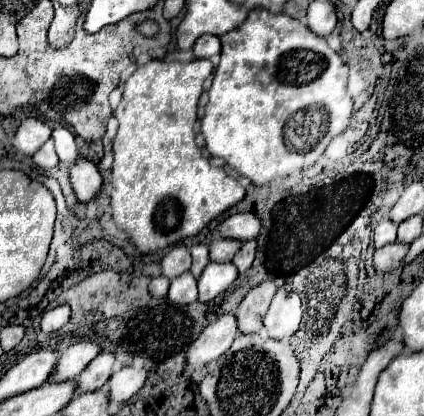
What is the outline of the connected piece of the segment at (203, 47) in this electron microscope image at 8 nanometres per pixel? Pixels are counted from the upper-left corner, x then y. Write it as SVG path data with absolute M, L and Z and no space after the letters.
M205 34L197 38L193 46L195 58L211 58L213 54L219 54L219 52L221 52L221 42L219 42L219 36L213 36L213 34Z

